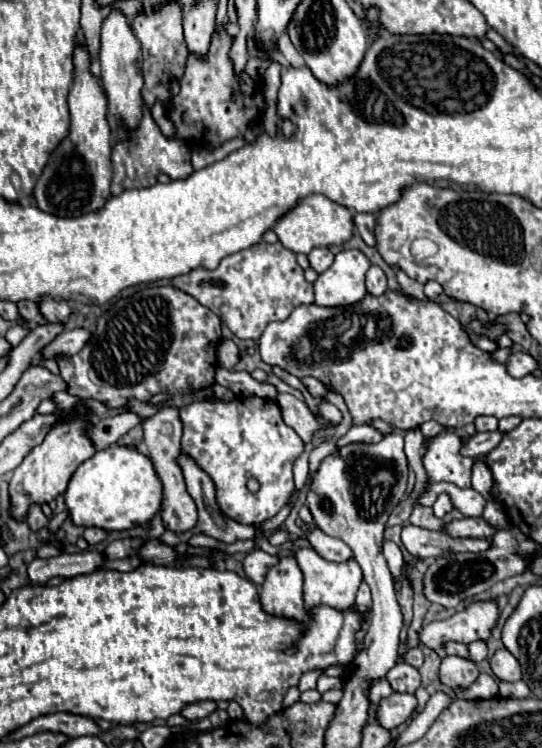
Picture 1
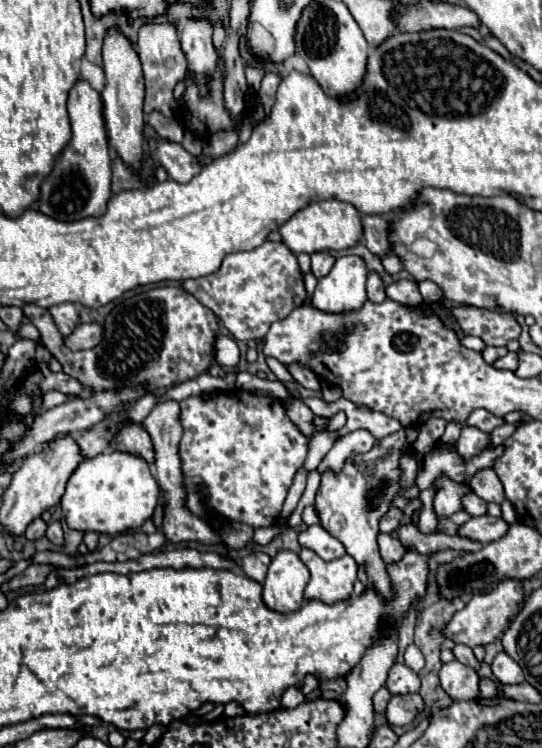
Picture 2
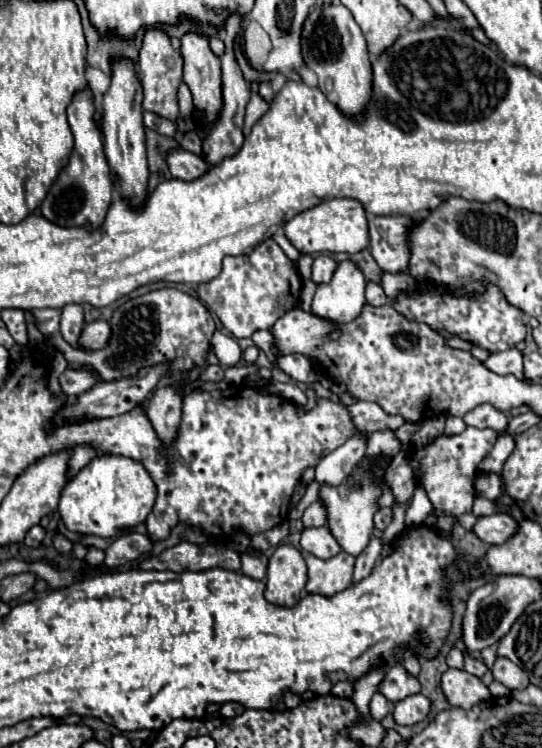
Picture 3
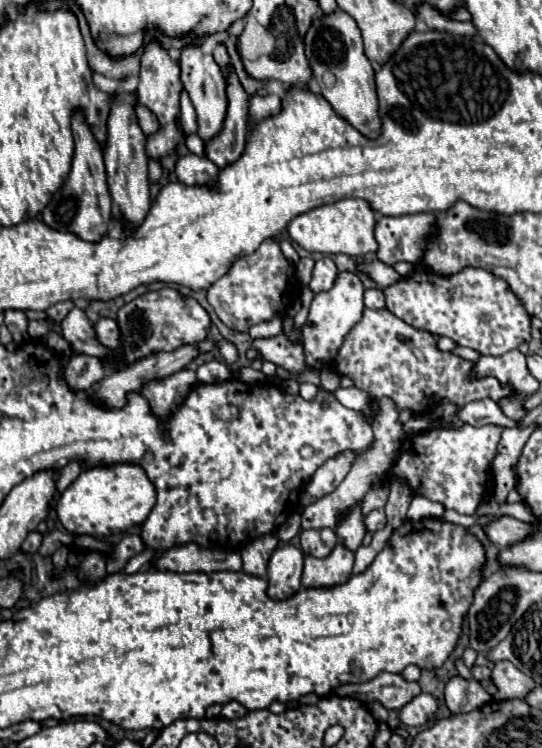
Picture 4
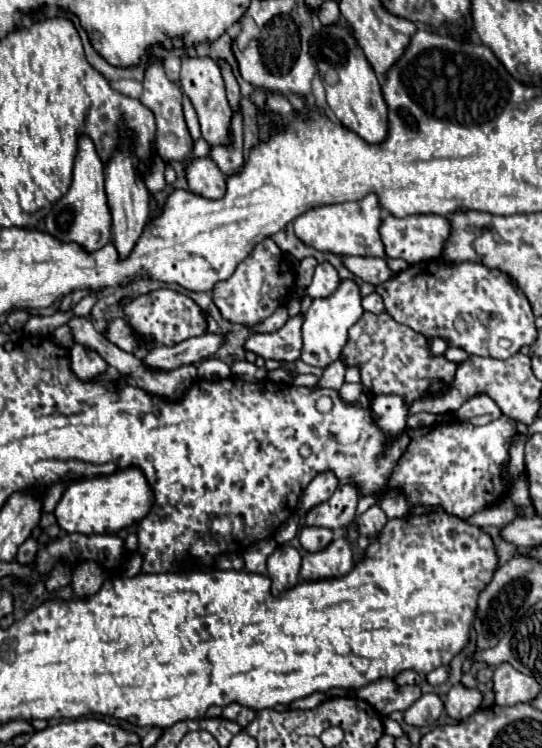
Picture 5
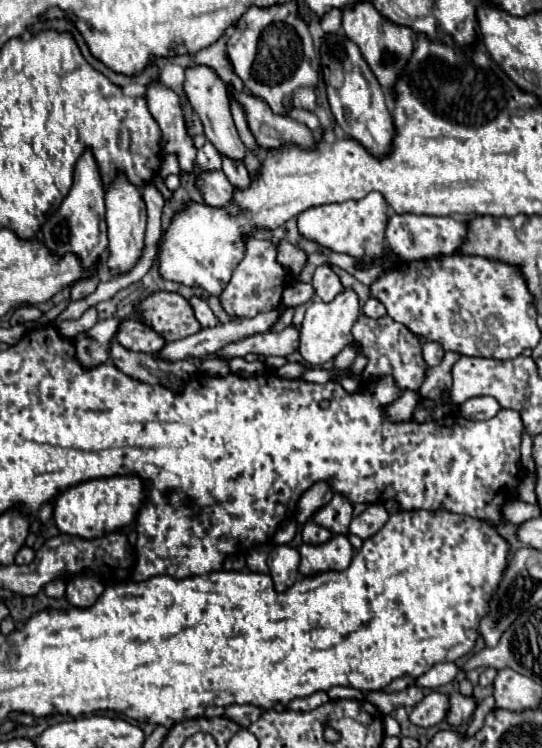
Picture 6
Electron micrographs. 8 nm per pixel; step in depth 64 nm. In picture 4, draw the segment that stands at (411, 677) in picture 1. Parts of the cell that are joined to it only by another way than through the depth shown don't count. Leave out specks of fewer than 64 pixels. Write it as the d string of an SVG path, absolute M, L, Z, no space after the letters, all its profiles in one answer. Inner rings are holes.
M382 672L380 676L364 684L344 684L336 688L336 694L352 696L364 702L378 702L386 710L400 710L420 694L420 686L416 682L406 682L400 674L392 676L388 672Z

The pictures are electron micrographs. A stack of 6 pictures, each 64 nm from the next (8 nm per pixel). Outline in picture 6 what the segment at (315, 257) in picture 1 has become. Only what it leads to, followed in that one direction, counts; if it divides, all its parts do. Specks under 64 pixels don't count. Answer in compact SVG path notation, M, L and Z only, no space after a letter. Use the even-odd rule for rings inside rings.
M328 266L316 268L314 278L312 278L312 286L322 302L332 302L340 292L344 292L344 286L340 284L338 276Z

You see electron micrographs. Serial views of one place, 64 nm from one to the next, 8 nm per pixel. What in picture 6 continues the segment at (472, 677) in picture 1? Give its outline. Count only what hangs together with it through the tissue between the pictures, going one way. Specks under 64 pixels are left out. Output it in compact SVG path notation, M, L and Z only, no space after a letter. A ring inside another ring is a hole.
M452 694L450 696L450 710L448 710L448 724L458 728L458 726L464 726L470 722L472 714L474 714L474 708L476 708L476 700L474 698L464 698L460 694Z

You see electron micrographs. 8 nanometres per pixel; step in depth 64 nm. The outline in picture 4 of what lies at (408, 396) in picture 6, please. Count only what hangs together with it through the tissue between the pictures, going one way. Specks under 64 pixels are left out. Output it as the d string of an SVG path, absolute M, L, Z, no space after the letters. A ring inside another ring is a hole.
M380 398L380 400L376 400L376 404L378 404L378 412L376 412L376 420L372 422L372 430L374 430L372 446L358 456L358 460L352 464L348 476L336 488L336 492L312 502L310 506L306 506L306 510L302 512L302 528L304 530L306 528L336 528L338 522L372 488L372 482L380 482L382 474L392 466L392 462L396 458L396 450L400 448L400 442L402 442L402 424L398 420L400 412L396 408L396 402L390 398Z

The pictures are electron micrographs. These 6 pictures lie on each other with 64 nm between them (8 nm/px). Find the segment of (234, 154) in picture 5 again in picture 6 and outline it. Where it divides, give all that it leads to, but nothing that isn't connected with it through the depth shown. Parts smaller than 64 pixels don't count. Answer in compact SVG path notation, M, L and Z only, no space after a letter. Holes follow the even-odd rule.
M222 156L222 172L226 174L226 178L230 180L230 184L234 188L248 188L250 186L250 176L248 176L248 170L244 164L236 164L234 160L228 160L226 156Z

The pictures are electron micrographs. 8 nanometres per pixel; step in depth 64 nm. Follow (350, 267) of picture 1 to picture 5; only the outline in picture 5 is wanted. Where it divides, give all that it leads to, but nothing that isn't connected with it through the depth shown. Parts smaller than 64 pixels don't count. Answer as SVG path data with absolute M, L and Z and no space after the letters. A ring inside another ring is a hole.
M342 280L340 288L328 298L328 300L312 300L308 312L304 314L304 324L302 324L302 360L312 366L326 368L334 360L340 358L340 352L344 344L348 342L348 328L356 324L356 320L362 316L362 306L360 306L360 290L356 282L352 280Z

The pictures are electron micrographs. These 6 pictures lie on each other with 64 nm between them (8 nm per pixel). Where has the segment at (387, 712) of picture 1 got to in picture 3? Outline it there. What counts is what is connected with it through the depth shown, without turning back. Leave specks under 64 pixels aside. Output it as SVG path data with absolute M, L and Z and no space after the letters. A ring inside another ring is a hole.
M416 694L416 696L408 696L408 698L400 700L394 706L392 714L398 724L420 724L422 720L426 720L430 708L432 708L430 700L422 694Z

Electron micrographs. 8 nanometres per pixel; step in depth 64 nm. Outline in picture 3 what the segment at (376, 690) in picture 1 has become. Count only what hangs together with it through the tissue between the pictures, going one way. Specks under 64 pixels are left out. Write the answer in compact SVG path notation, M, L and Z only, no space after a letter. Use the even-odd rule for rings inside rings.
M376 692L372 696L372 702L370 702L370 714L372 714L372 718L380 722L380 720L386 718L388 712L392 712L392 704L388 704L388 700L384 700L384 696Z

